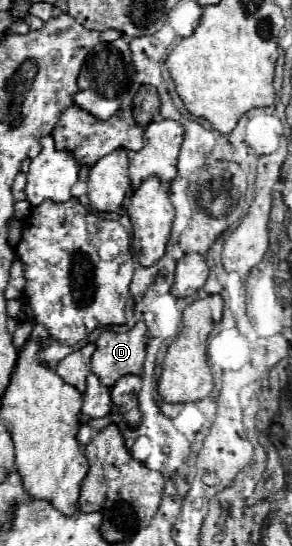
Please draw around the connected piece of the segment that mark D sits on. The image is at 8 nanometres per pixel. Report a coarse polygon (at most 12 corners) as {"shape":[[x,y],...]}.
{"shape":[[147,324],[99,336],[93,374],[111,388],[143,372]]}

